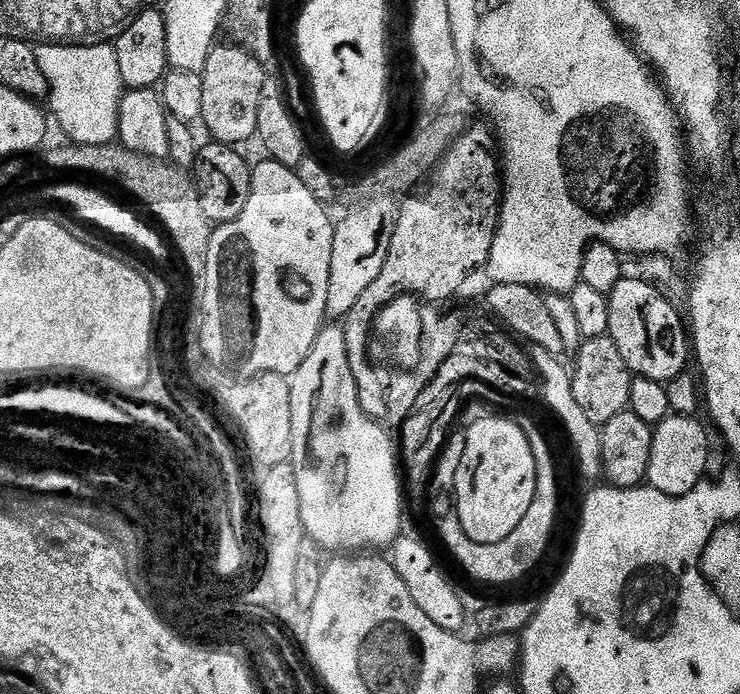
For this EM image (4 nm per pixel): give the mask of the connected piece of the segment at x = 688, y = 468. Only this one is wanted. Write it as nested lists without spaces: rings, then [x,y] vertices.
[[[670,414],[663,422],[655,425],[646,480],[656,491],[667,496],[685,496],[693,492],[705,479],[704,471],[708,468],[708,432],[698,421],[699,419],[691,416]]]

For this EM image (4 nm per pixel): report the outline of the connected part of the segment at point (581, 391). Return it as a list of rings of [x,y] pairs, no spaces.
[[[606,336],[584,340],[580,349],[574,353],[576,365],[571,365],[574,398],[578,398],[578,406],[586,410],[586,418],[597,426],[610,422],[616,414],[622,414],[630,402],[630,386],[633,374],[622,359],[618,346]]]

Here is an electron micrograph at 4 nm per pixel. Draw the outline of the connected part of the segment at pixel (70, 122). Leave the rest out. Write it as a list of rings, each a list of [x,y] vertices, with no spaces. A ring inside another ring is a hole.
[[[41,43],[35,49],[38,67],[48,83],[47,103],[52,103],[52,112],[62,131],[73,144],[102,146],[117,139],[120,122],[120,101],[125,91],[122,76],[118,74],[118,56],[111,43],[107,44],[53,44]]]

